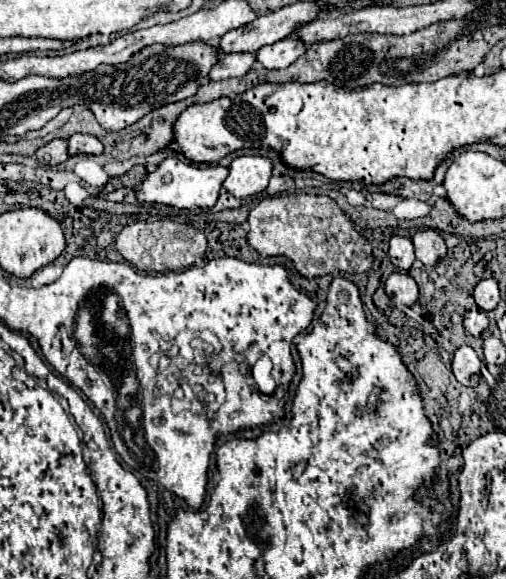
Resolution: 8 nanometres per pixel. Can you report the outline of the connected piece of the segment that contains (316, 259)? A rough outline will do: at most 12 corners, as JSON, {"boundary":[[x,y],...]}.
{"boundary":[[330,196],[250,210],[248,242],[308,280],[368,272],[372,244]]}

